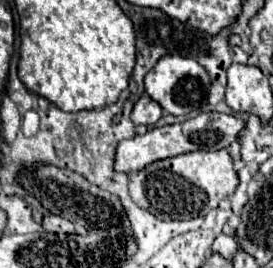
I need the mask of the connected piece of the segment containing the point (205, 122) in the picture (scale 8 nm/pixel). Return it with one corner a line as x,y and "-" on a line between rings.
200,113
194,119
188,119
184,123
154,127
154,129
148,129
144,135
136,135
132,139
124,139
118,143
116,155
114,155
114,169
120,173
132,173
132,171
140,171
142,167
158,159
166,159
166,157
174,157
174,155
182,155
198,149
202,151
226,149
242,129
244,129
244,121
238,119
236,115
226,115
226,113

